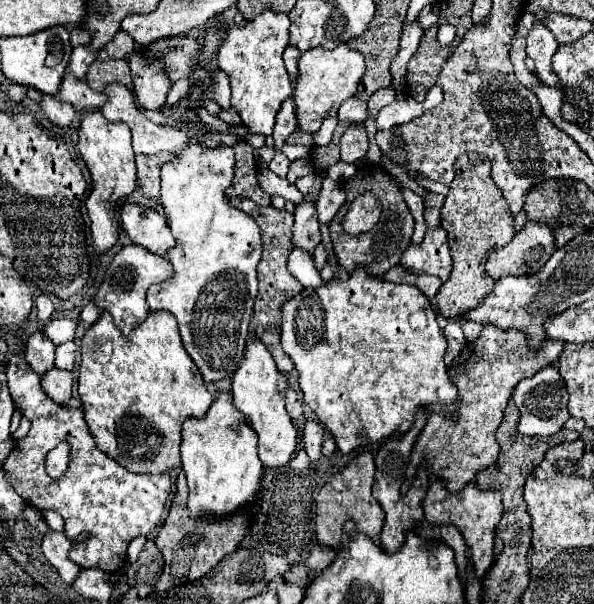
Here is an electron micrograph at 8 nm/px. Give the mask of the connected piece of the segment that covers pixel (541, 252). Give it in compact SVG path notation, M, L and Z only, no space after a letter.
M527 222L507 246L491 252L485 270L495 280L503 276L537 274L553 252L555 238L551 238L551 230L539 226L539 222Z

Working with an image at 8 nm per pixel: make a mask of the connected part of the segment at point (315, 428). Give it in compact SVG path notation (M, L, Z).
M309 422L305 424L305 430L303 430L303 446L311 458L311 462L317 462L321 458L321 446L323 446L323 428L321 424L317 422Z

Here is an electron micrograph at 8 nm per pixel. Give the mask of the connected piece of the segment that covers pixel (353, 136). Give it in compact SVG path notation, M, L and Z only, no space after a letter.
M359 124L347 129L341 138L341 160L355 164L357 160L365 158L367 154L367 132L364 124Z

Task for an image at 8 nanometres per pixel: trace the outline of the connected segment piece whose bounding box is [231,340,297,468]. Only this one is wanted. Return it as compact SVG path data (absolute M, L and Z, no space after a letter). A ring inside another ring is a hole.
M251 340L245 350L245 362L233 376L233 406L245 416L245 422L259 436L259 458L263 468L285 466L297 448L297 430L285 410L287 378L275 368L275 360L269 350L259 342Z

